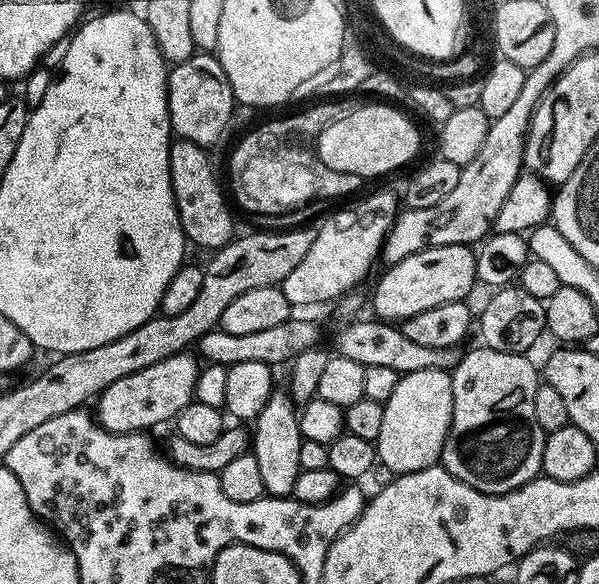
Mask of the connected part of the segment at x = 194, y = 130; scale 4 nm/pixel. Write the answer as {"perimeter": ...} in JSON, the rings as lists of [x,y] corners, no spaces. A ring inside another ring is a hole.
{"perimeter":[[[197,51],[190,59],[171,66],[168,71],[168,114],[173,134],[179,140],[212,147],[232,121],[232,88],[222,71],[219,57]]]}

